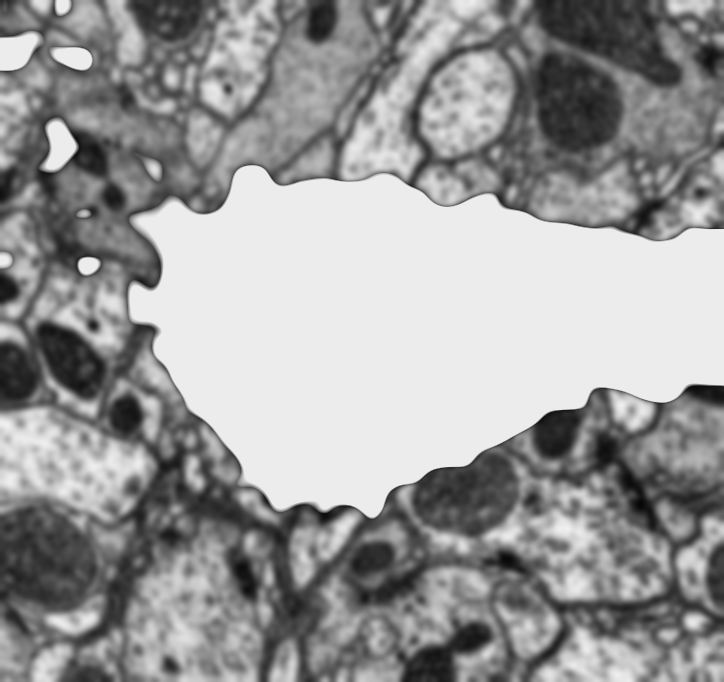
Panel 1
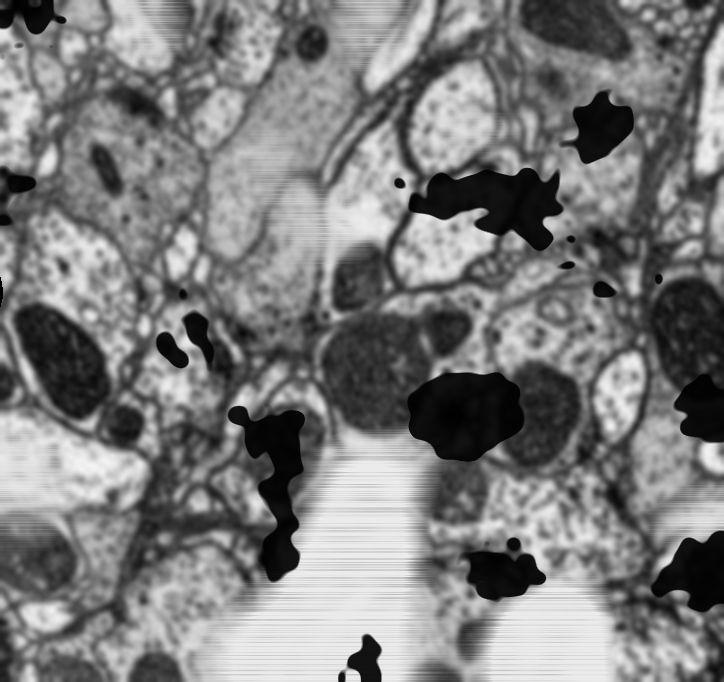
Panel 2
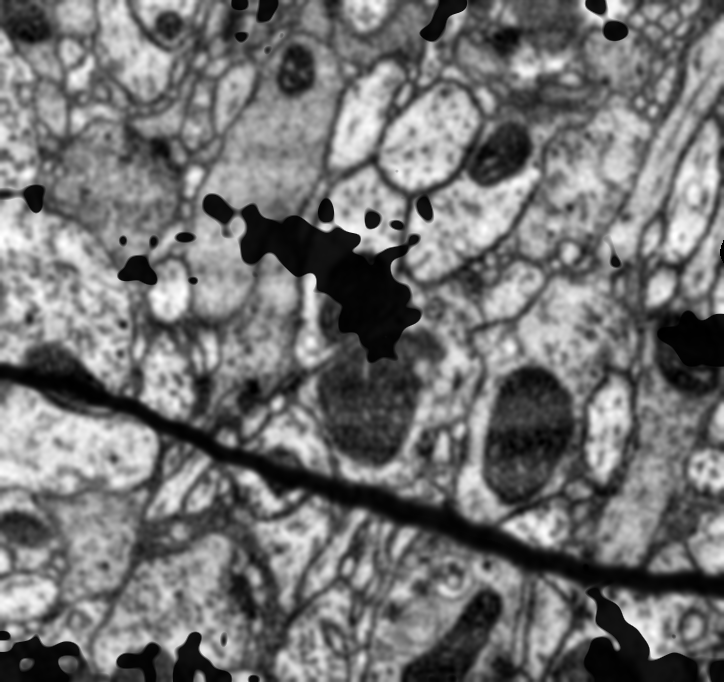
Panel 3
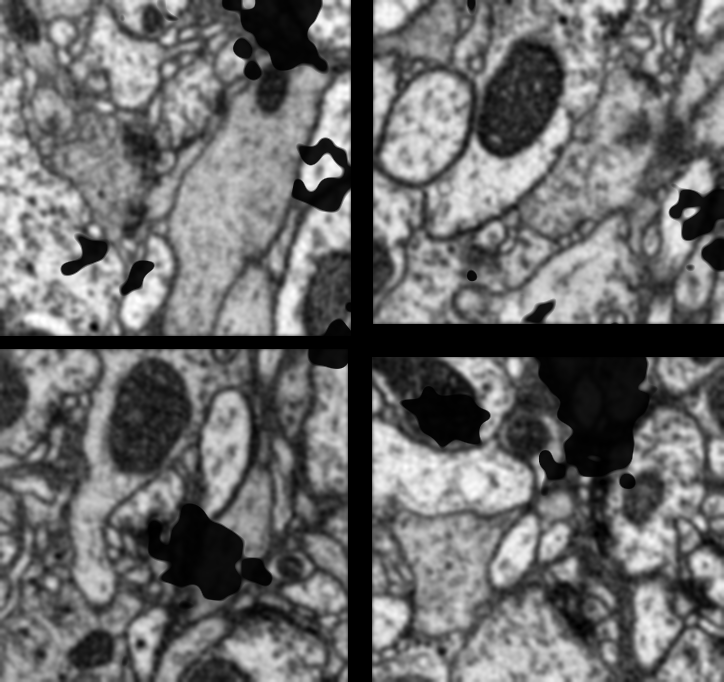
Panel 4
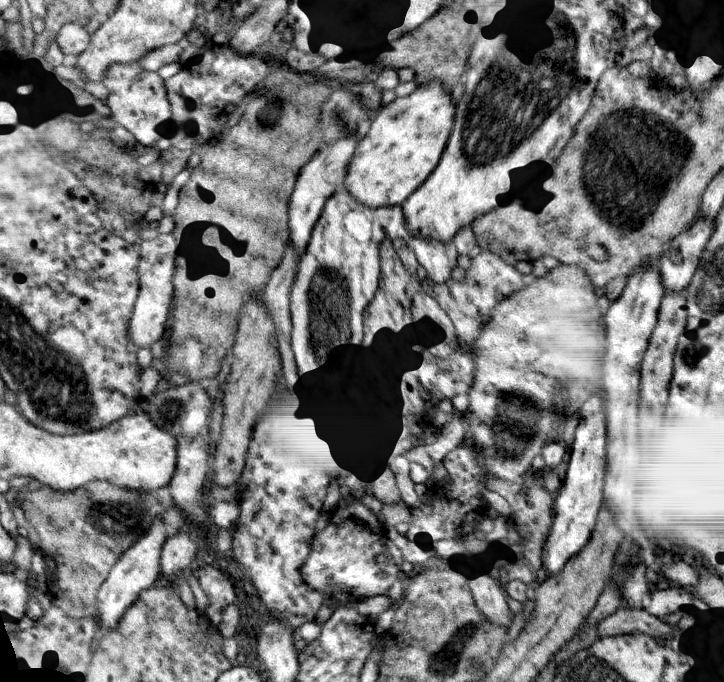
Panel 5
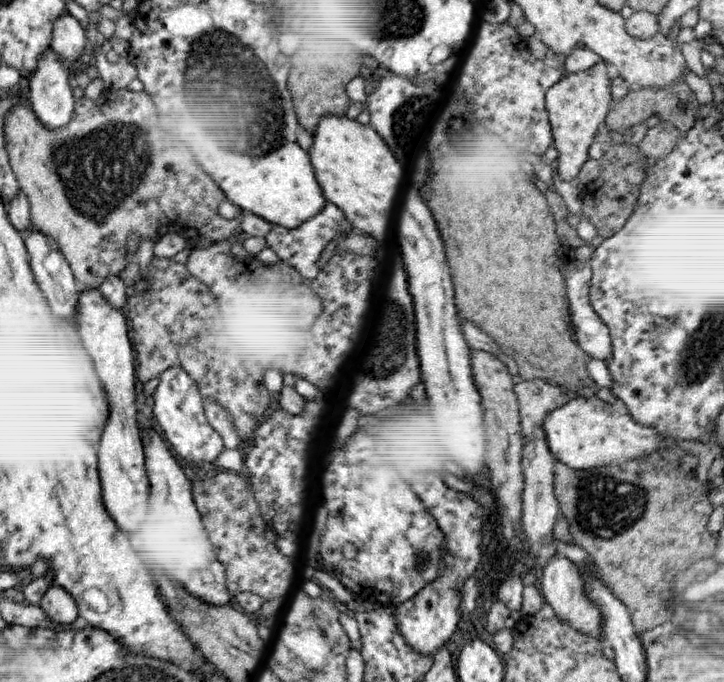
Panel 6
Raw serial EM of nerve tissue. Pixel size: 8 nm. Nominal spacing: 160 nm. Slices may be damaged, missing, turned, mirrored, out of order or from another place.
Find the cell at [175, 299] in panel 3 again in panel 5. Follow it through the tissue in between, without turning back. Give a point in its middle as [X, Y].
[159, 254]

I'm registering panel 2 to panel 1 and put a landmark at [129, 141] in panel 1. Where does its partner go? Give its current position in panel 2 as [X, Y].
[134, 137]

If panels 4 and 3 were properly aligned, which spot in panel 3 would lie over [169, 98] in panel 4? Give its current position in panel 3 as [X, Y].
[178, 113]

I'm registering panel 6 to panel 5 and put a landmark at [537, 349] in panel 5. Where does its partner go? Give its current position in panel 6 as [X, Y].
[183, 334]

